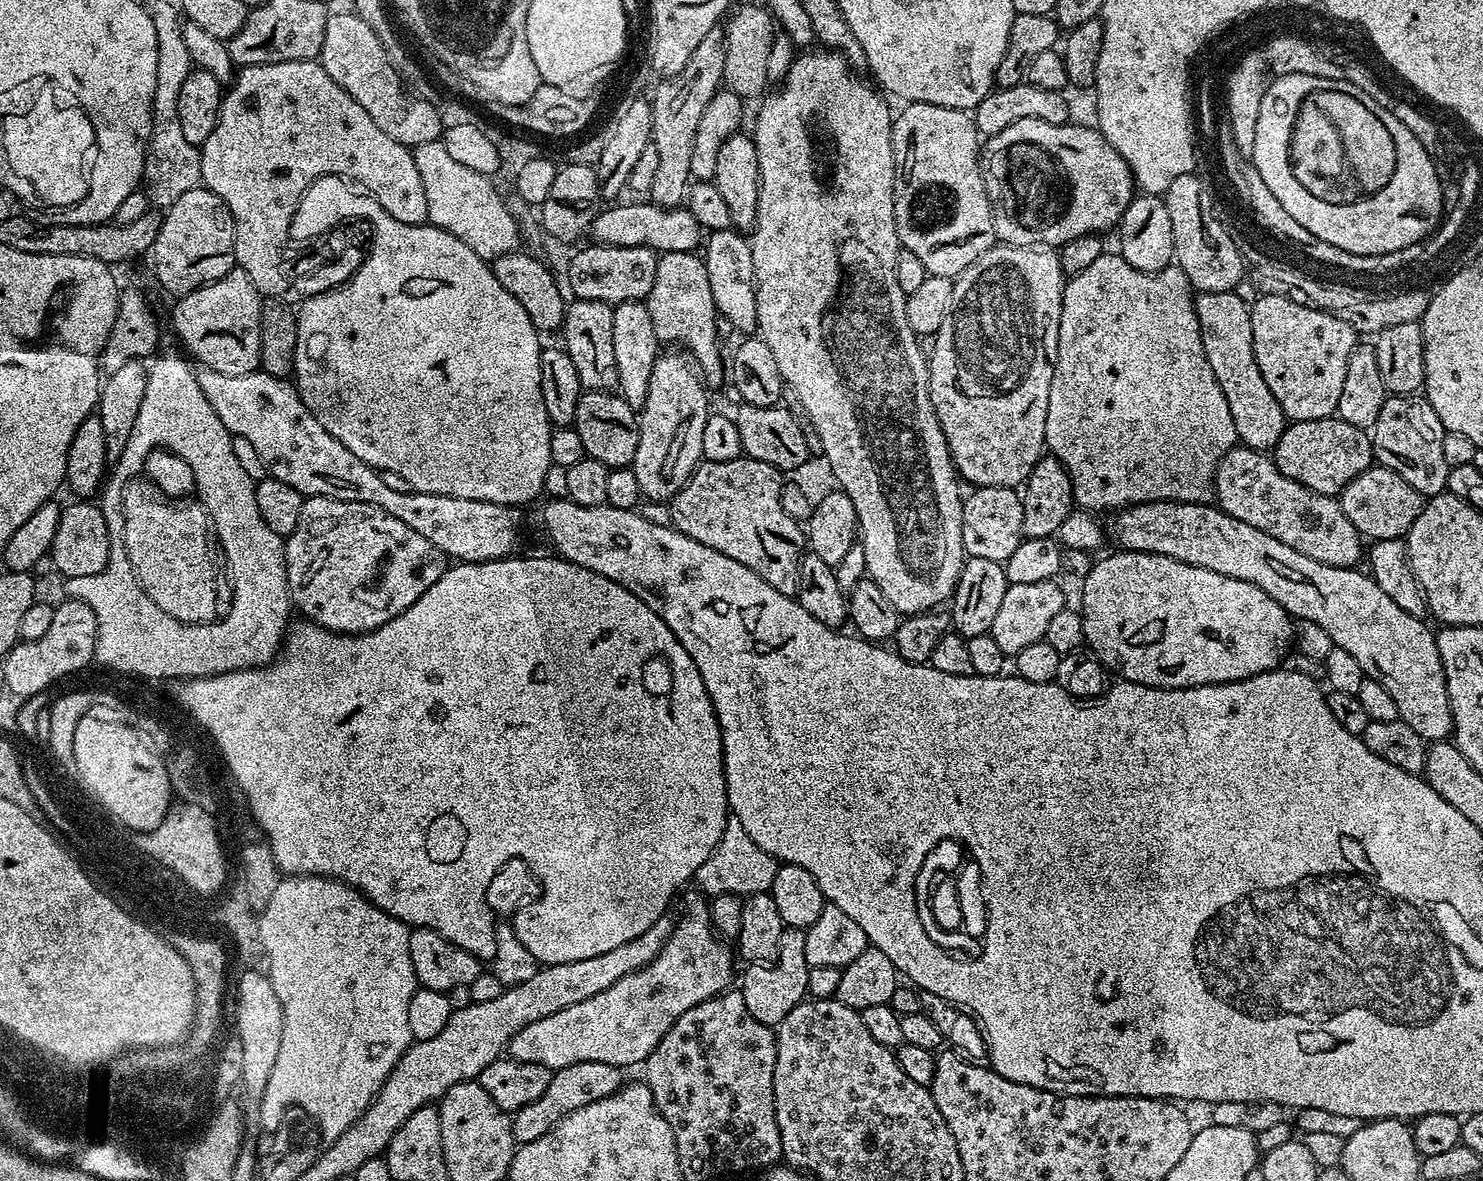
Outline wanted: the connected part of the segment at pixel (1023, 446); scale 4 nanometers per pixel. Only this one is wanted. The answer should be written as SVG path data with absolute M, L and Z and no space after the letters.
M997 243L990 250L986 250L986 254L982 254L978 257L973 264L967 268L965 272L960 273L955 277L952 286L952 305L950 306L950 314L946 314L946 319L942 322L942 326L936 332L934 339L931 341L932 352L930 348L930 355L928 356L928 389L930 390L930 402L934 402L934 414L938 418L938 422L942 426L942 434L946 438L948 443L948 449L952 455L952 464L956 467L959 479L967 482L969 480L972 486L976 488L989 488L990 486L998 486L999 488L1014 488L1019 489L1021 485L1025 483L1028 476L1035 468L1035 464L1041 460L1041 457L1045 455L1046 445L1044 442L1044 435L1046 434L1046 410L1050 406L1050 382L1052 381L1052 366L1054 363L1053 357L1050 355L1050 348L1044 345L1044 339L1049 339L1050 334L1056 333L1058 326L1060 325L1060 315L1062 314L1062 294L1064 293L1064 286L1066 283L1066 275L1063 269L1060 267L1061 257L1057 255L1053 249L1043 246L1037 246L1034 248L1016 248L1013 244L1001 244Z

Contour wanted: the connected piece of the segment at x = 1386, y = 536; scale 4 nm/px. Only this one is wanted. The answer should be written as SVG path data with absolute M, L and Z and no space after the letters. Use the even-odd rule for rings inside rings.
M1373 466L1368 468L1354 482L1350 482L1338 497L1342 506L1342 514L1354 522L1361 537L1369 541L1374 540L1398 540L1407 537L1410 526L1414 526L1414 518L1423 510L1426 497L1418 494L1410 482L1398 478L1394 470Z

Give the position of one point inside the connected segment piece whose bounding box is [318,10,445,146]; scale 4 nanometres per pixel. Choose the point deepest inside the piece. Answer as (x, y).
(352, 53)

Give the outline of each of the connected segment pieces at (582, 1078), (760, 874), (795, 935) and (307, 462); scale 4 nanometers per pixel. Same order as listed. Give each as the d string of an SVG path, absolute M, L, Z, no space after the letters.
M574 1062L574 1066L555 1069L550 1078L550 1086L546 1086L542 1098L534 1098L534 1102L511 1113L512 1133L517 1145L534 1142L534 1138L542 1138L542 1134L562 1122L566 1114L574 1114L574 1110L582 1110L582 1106L590 1106L590 1102L598 1102L598 1098L614 1094L625 1083L624 1076L621 1069L606 1062Z
M729 818L726 822L726 830L722 830L722 838L718 838L718 846L702 866L698 866L694 877L694 884L697 884L699 891L705 897L711 898L718 894L734 894L738 897L753 896L759 892L771 892L774 886L774 874L778 862L762 846L754 843L754 838L746 834L742 822L735 818Z
M785 927L782 938L778 938L778 950L771 962L752 962L744 972L744 981L738 984L742 998L746 998L746 1010L758 1018L758 1022L775 1026L808 996L806 978L809 966L806 962L805 929Z
M201 367L196 372L198 386L202 386L202 394L206 394L206 402L214 409L214 414L222 418L222 426L238 438L246 438L258 450L262 462L268 468L268 475L278 478L278 482L286 482L286 486L294 486L305 498L310 496L325 496L326 498L338 498L339 500L353 500L354 502L366 502L370 506L378 506L386 510L386 514L394 514L410 530L422 534L429 542L434 542L438 550L444 552L445 557L461 564L481 564L487 560L502 560L517 551L520 544L520 512L521 509L507 504L491 504L490 502L478 502L470 498L450 498L442 494L426 494L425 492L400 493L386 486L382 482L380 473L362 462L355 454L350 454L318 418L314 418L312 411L302 402L300 391L296 389L291 379L271 376L262 370L250 374L218 374L218 370L210 370Z

